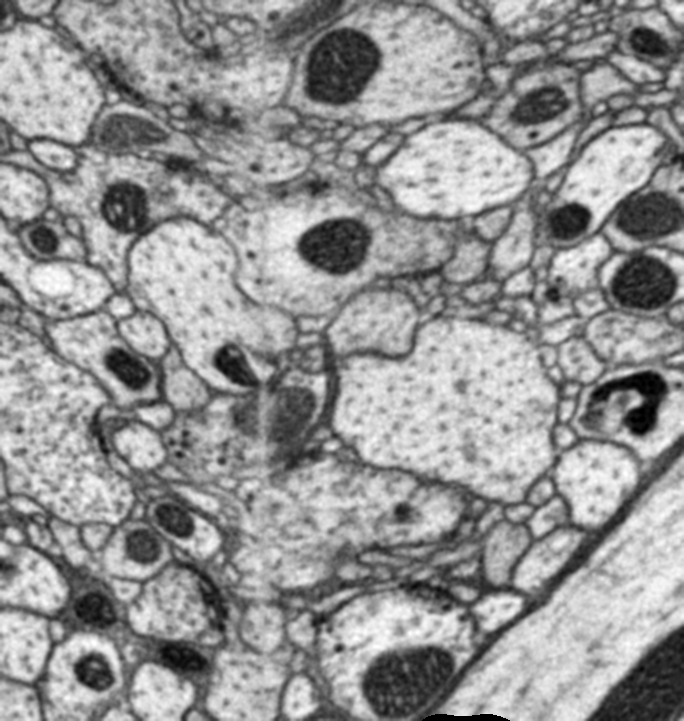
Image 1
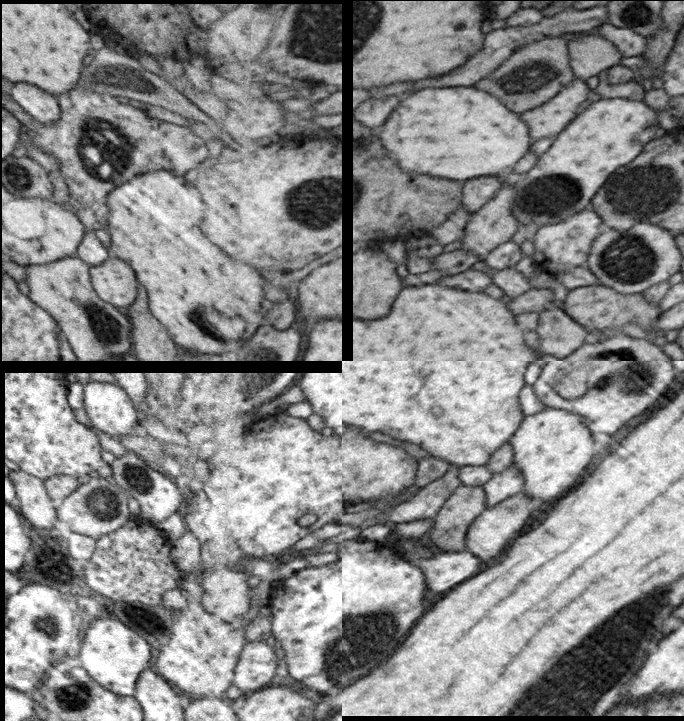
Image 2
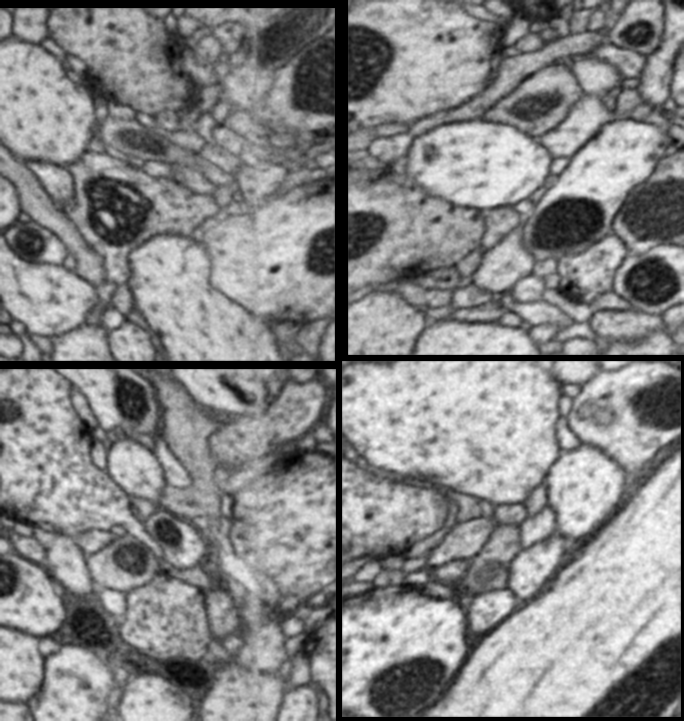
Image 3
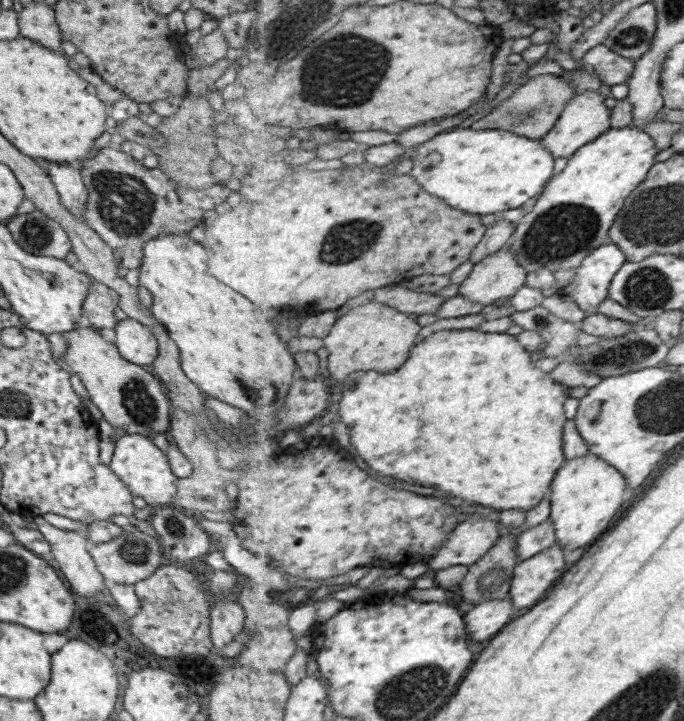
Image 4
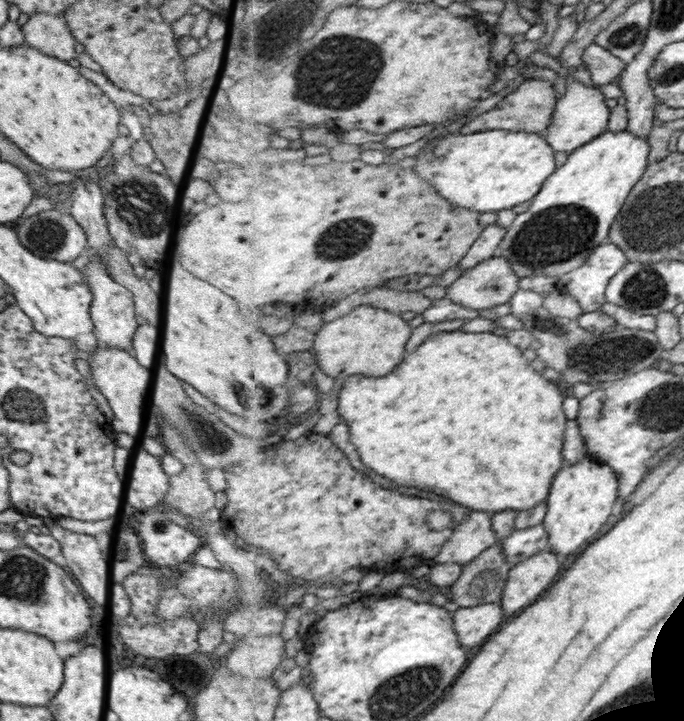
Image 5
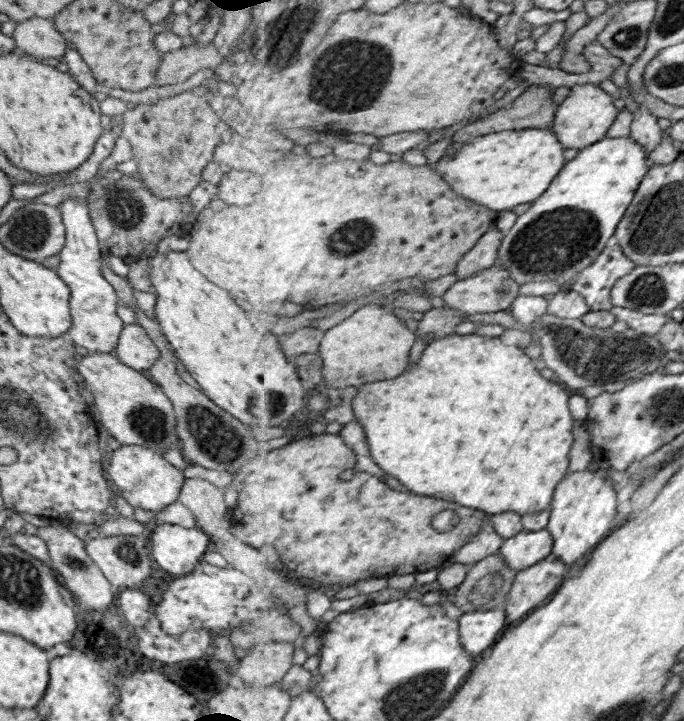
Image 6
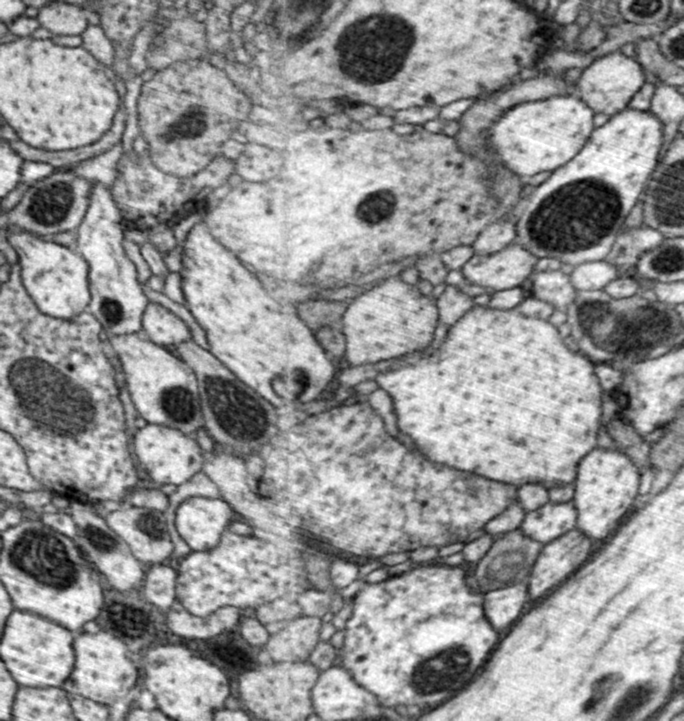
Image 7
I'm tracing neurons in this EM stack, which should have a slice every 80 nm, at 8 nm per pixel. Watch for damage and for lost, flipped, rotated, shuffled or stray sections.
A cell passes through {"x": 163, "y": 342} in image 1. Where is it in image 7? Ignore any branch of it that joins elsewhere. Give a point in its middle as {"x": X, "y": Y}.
{"x": 160, "y": 325}

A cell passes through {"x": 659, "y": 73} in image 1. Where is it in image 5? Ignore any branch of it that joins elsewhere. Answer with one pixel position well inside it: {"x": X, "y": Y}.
{"x": 605, "y": 68}

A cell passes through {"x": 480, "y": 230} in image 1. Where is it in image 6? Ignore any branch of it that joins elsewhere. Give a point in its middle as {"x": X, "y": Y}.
{"x": 485, "y": 254}

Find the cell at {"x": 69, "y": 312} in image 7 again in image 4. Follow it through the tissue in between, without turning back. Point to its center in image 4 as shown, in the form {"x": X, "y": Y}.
{"x": 46, "y": 292}

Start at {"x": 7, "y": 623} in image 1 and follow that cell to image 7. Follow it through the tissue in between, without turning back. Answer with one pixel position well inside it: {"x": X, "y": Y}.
{"x": 40, "y": 653}

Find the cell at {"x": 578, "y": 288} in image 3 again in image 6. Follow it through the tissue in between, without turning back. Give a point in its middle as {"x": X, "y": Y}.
{"x": 597, "y": 284}

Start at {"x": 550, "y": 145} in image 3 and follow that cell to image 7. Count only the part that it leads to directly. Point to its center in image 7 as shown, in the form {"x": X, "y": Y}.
{"x": 612, "y": 81}

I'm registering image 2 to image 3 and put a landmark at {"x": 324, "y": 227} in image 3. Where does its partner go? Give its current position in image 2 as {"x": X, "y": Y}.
{"x": 310, "y": 178}

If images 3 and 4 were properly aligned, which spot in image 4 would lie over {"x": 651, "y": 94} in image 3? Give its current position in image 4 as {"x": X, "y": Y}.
{"x": 646, "y": 100}

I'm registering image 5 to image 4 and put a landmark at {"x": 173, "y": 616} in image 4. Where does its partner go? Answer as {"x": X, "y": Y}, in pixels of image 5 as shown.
{"x": 160, "y": 614}

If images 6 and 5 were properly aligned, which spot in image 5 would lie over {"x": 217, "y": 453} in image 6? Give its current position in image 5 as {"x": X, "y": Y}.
{"x": 206, "y": 451}

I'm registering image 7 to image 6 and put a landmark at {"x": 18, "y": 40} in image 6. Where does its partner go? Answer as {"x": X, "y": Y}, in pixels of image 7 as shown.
{"x": 39, "y": 14}

